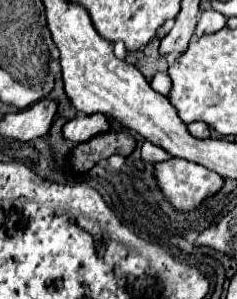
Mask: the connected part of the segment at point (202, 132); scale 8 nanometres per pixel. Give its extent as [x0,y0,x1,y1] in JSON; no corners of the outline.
[188,121,210,139]

